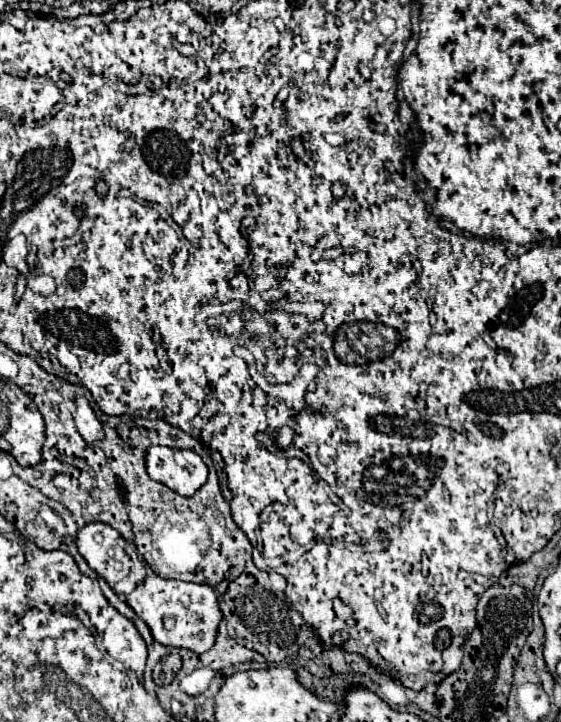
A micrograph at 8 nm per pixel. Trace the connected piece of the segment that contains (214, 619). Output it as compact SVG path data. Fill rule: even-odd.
M148 570L146 580L132 594L126 596L126 604L148 624L154 640L164 646L188 648L192 652L202 654L210 650L216 642L222 612L218 606L218 594L210 584L160 580L160 576ZM162 621L164 626L162 626Z

